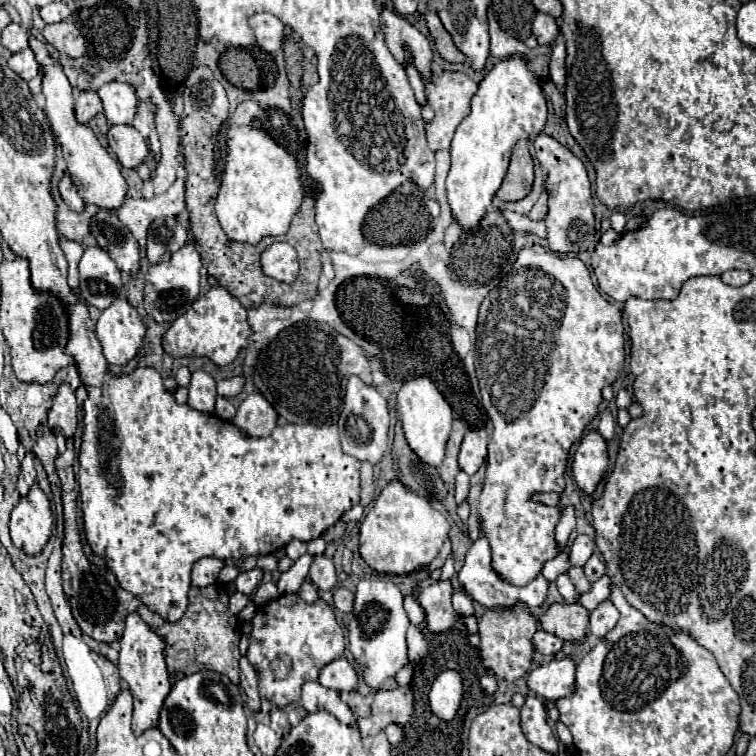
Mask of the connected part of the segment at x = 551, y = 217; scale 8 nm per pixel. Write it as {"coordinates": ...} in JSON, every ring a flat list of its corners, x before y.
{"coordinates":[[540,133,534,139,534,149,536,149,536,159,546,169,544,189,548,191,546,227,548,227,550,249,556,253,578,253,590,249,594,245,596,227,594,227,594,211,592,211,594,209,592,189,584,163,546,133]]}

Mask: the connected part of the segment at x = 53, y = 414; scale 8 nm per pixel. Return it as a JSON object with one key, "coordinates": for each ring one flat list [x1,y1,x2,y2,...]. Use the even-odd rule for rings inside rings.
{"coordinates":[[68,383,60,385,56,397,52,399,48,425,56,435,64,435,64,437,72,437,78,427,78,403]]}

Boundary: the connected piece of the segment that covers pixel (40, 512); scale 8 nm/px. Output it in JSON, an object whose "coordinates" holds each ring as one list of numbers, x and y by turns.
{"coordinates":[[38,483,32,485,26,497,10,513,10,537,12,543,26,555,38,555,52,533,52,511,50,501]]}

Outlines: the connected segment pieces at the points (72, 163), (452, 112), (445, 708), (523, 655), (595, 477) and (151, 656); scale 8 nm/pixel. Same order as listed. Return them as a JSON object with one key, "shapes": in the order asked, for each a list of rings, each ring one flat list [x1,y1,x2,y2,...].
{"shapes":[[[30,37,30,49,36,55,36,61,42,65,44,69,44,83,42,83,42,93,46,97,46,115,50,119,52,125,52,133,58,137,62,151,64,151,64,161,68,165,70,171,70,179,78,191,78,195,88,201,94,203,102,209,120,209,126,201,126,193,128,193,128,183,120,171,120,165,116,159,112,159,108,155,108,151,100,145,100,141,96,139,96,135,92,133,92,129,88,125,80,125,74,119,74,93,72,87,66,79,66,75,62,73,60,65,56,59,52,59,46,51,46,45,34,37]],[[444,71,440,75,432,75,430,79,424,81,426,93,428,93,428,105,436,111,436,117,432,123,426,125,426,135,428,135,428,145,432,151,438,149,448,149,448,141,452,139,456,127,468,115,468,103,472,101,472,95,476,95,476,83,468,79,460,71]],[[444,671,436,677,430,689,430,707,432,713,444,721,454,719,462,699,466,695,464,679,458,671]],[[514,603,506,609,490,609,486,611,480,621,480,663,484,669,492,671,500,679,518,679,526,675,532,663,534,643,532,635,538,631,538,621,524,603]],[[588,431,572,457,572,475,578,483,578,487,584,493,592,493,596,485,600,483,606,465,608,465,608,453,606,453,606,441,598,431]],[[136,613,126,617,126,627,120,639,118,669,120,669,120,677,128,683,128,689,132,691,134,697,132,729,136,735,140,735,148,727,158,725,160,707,170,691,170,677,164,663,164,639,160,639,160,635,156,635,156,631,152,631,148,623,144,623]]]}

